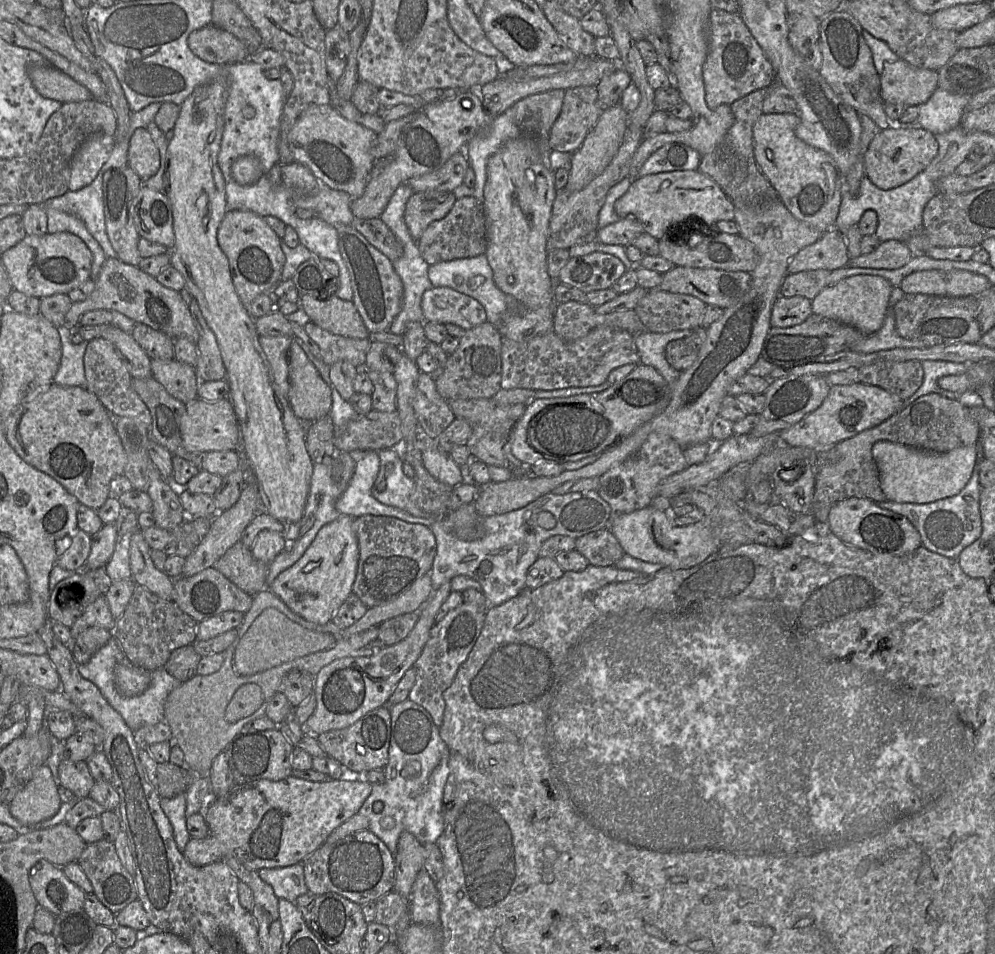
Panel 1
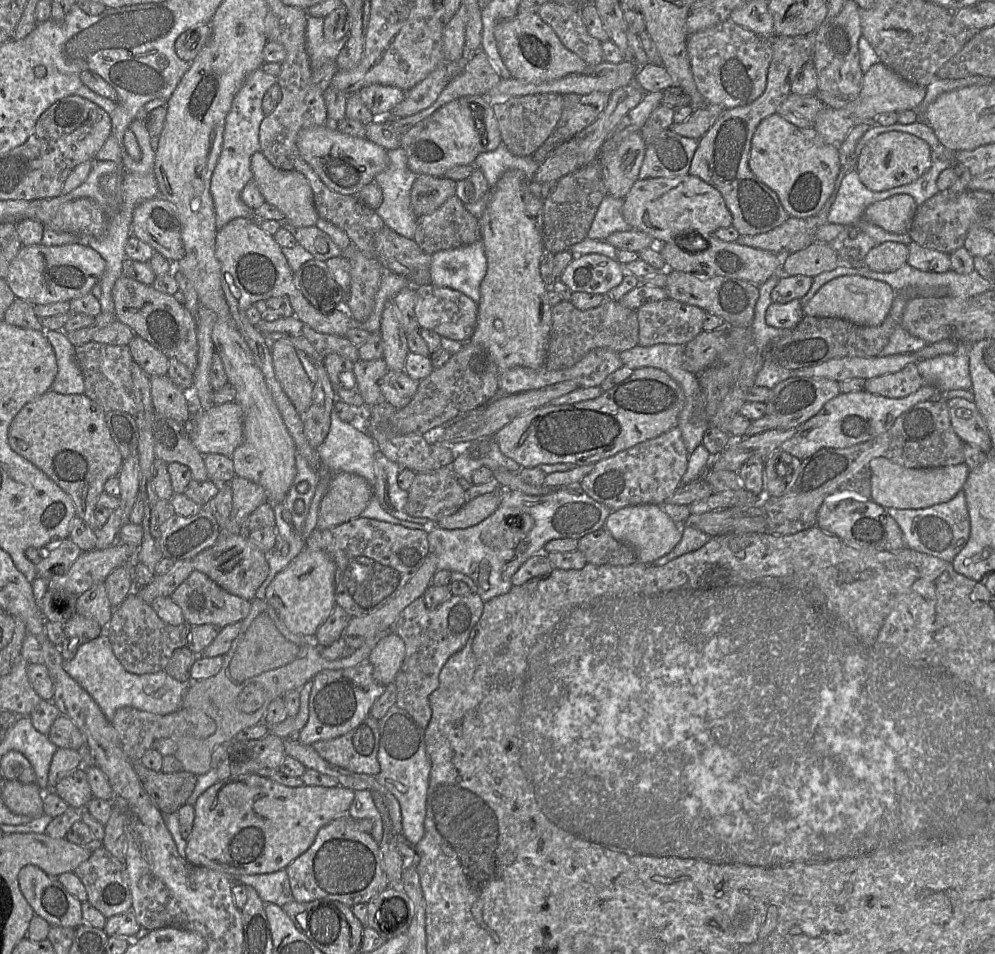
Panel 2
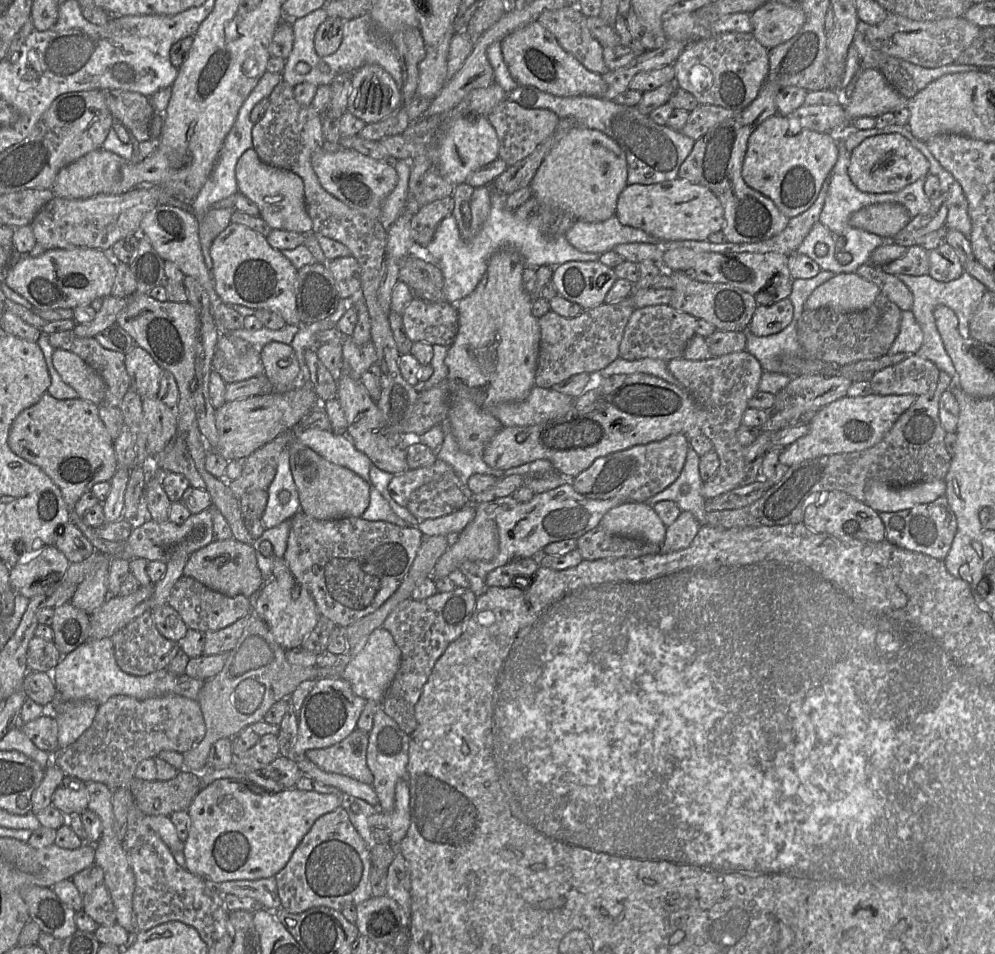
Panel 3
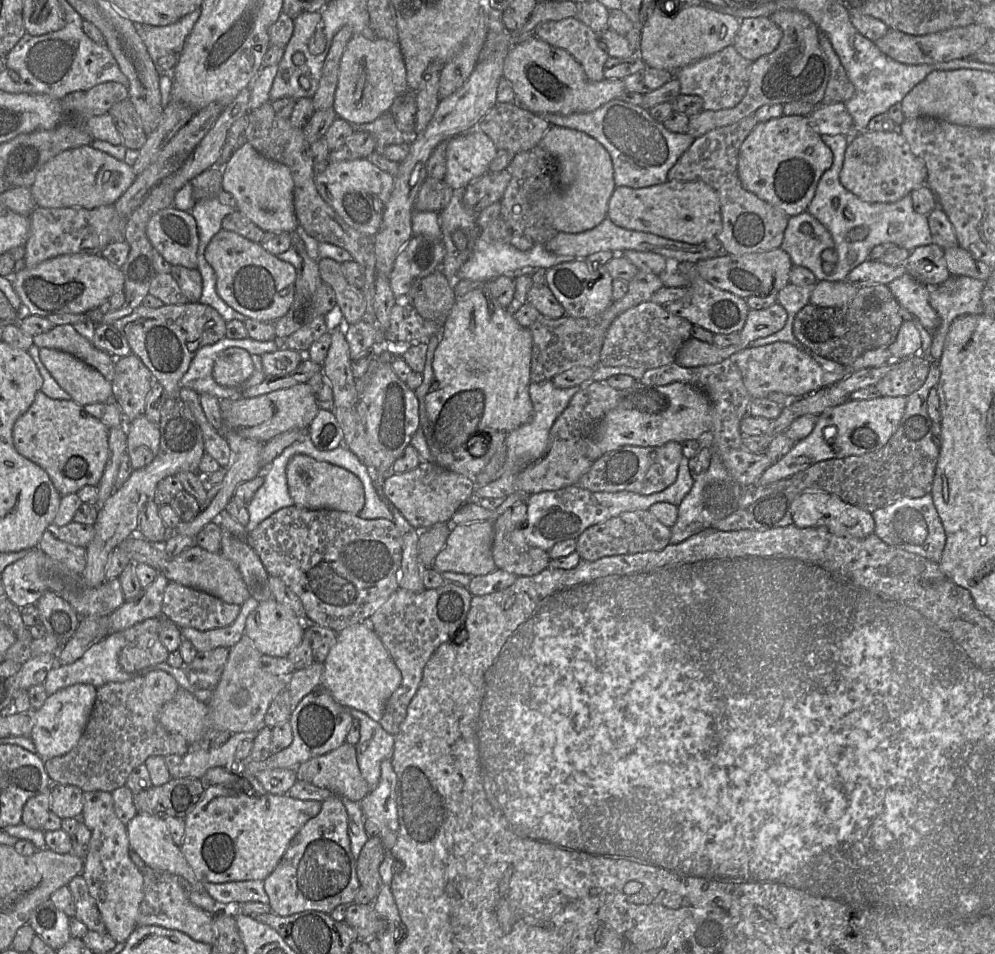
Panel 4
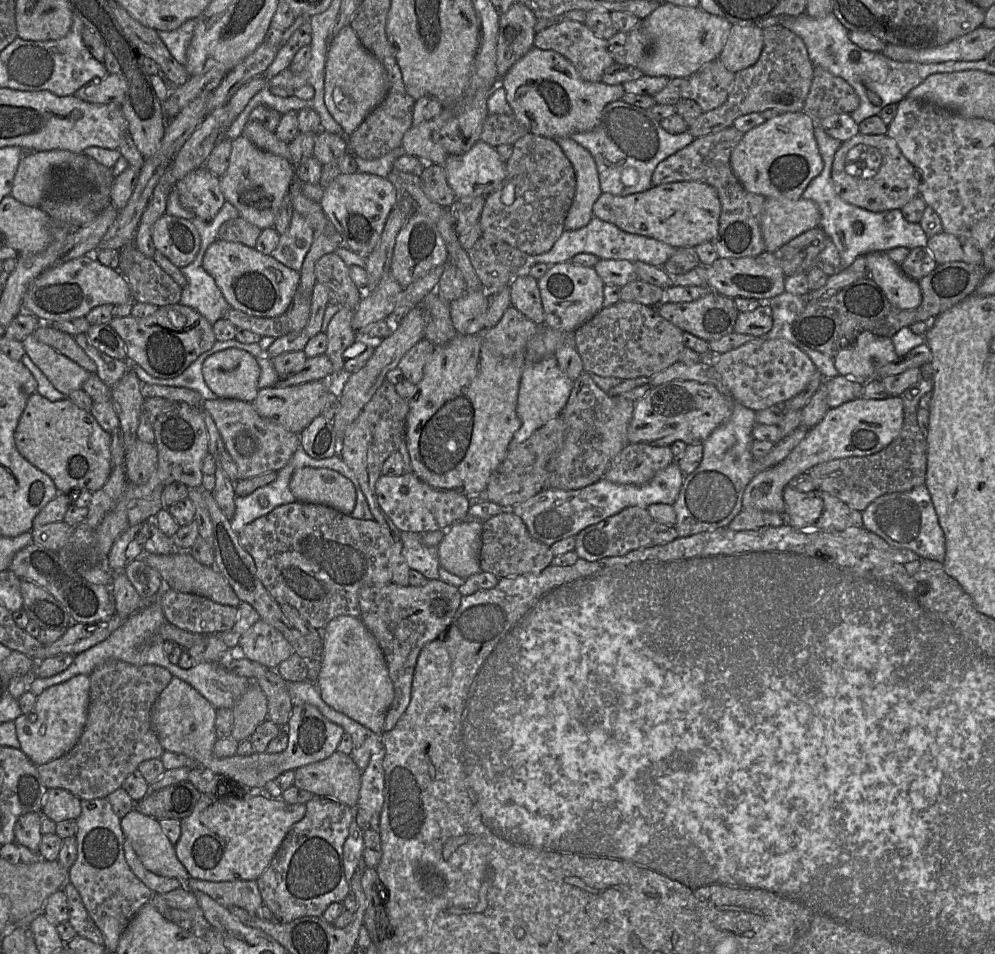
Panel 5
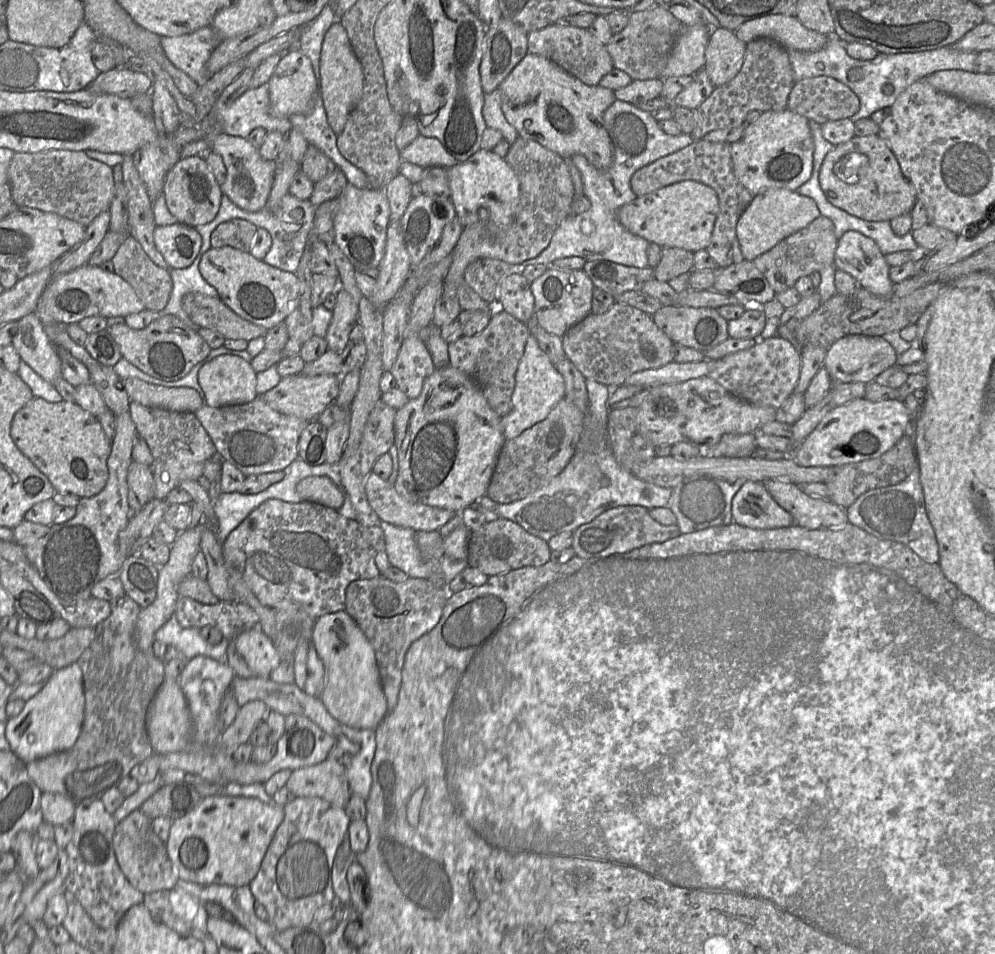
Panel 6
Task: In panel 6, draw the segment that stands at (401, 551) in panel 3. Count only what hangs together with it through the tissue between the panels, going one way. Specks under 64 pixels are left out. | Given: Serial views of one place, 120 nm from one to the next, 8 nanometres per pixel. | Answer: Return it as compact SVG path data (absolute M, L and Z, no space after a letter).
M269 499L253 510L248 517L235 528L221 545L223 558L227 565L235 566L243 575L244 581L258 598L260 603L267 607L274 607L282 601L296 601L301 603L306 611L315 619L329 613L345 610L347 586L356 580L372 579L382 576L375 562L375 551L364 538L362 527L356 519L347 518L338 510L309 501L289 503L277 499Z

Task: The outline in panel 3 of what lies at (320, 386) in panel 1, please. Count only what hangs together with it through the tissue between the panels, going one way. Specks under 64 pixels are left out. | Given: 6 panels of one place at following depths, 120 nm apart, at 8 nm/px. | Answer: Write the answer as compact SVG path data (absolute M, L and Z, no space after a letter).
M269 342L260 352L264 376L272 383L275 392L285 392L298 383L300 366L296 354L290 344L282 342Z

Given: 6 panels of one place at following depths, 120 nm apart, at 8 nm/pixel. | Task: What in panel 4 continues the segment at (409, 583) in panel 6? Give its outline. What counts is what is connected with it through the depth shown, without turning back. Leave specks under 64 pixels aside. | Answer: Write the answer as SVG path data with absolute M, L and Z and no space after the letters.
M446 582L436 589L411 592L398 588L371 615L368 622L378 635L401 673L401 683L387 700L382 728L396 735L407 714L407 708L416 694L423 670L435 650L443 643L460 635L473 595L467 588Z

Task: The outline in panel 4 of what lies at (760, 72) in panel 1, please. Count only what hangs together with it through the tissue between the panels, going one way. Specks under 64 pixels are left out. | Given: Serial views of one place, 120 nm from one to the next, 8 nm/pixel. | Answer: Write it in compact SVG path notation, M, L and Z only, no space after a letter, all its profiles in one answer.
M733 45L686 65L674 73L680 82L680 93L696 95L703 101L704 110L721 110L733 108L744 97L753 62L741 56Z

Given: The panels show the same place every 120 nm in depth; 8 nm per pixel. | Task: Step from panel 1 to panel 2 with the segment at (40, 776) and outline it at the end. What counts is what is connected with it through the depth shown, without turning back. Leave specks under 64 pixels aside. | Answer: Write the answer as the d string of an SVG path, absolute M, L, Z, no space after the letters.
M16 780L3 781L2 799L13 813L26 815L32 819L44 814L43 794L37 783L21 783Z

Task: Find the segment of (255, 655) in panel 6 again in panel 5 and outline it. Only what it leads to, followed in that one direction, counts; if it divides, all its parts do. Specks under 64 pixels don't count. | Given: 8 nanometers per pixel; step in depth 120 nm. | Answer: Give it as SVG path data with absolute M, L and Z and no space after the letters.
M260 619L241 636L237 653L267 669L276 669L294 651L280 631Z

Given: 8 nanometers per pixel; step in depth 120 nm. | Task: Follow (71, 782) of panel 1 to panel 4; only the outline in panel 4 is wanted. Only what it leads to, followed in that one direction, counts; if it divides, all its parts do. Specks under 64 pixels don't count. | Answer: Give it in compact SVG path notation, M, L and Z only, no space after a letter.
M51 784L50 810L59 818L79 818L84 802L83 791L75 785Z

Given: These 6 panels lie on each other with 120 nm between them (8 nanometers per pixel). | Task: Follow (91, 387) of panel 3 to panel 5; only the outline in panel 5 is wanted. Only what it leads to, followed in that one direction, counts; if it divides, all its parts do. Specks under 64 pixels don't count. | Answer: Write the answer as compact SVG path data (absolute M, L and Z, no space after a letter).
M34 334L27 336L22 344L32 362L46 375L53 386L66 396L74 390L82 389L84 382L91 375L53 347L38 341Z

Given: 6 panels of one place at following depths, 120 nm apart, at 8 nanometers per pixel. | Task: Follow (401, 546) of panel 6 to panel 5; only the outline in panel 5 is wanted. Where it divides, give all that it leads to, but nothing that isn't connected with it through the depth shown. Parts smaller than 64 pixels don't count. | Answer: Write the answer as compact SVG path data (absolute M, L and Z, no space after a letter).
M401 531L402 555L411 569L419 571L427 579L439 579L438 547L426 546L422 534Z

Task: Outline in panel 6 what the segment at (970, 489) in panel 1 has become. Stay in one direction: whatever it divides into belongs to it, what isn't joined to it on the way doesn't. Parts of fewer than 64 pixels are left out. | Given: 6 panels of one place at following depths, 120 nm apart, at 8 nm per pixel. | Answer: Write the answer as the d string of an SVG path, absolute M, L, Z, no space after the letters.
M918 461L915 469L905 480L865 492L846 508L846 513L848 522L869 534L879 539L902 543L927 563L939 562L938 542L926 511Z

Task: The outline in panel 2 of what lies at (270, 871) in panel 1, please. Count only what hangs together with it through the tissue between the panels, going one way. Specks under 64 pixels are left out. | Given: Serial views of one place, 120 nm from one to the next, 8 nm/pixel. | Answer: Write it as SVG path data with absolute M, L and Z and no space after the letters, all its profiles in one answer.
M286 869L272 873L232 876L245 886L253 887L264 903L283 906L294 900Z

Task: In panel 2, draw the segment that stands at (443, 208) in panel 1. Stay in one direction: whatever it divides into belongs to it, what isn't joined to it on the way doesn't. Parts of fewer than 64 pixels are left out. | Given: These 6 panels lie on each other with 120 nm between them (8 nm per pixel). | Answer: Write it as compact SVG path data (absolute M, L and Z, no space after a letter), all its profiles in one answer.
M420 175L417 177L411 190L411 206L416 217L433 213L440 208L448 198L455 196L456 182L445 177Z

